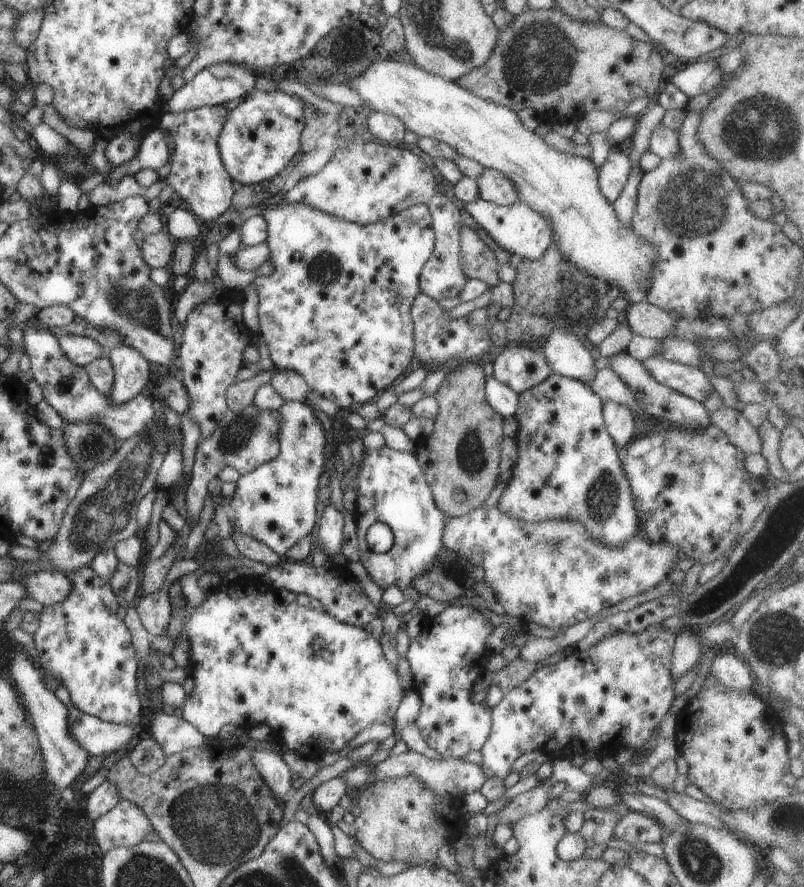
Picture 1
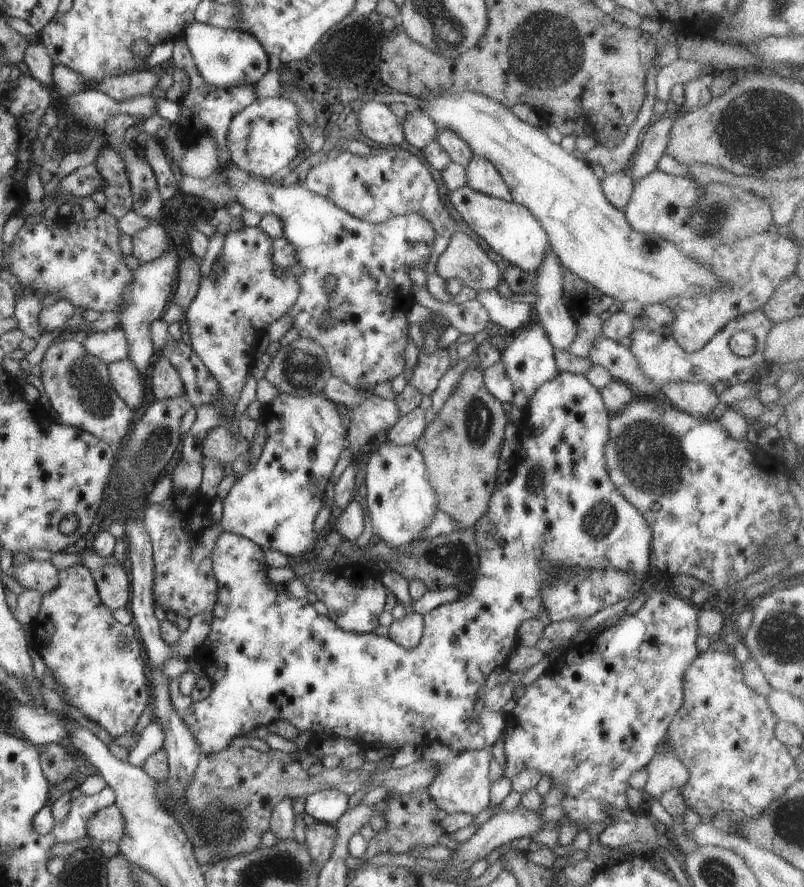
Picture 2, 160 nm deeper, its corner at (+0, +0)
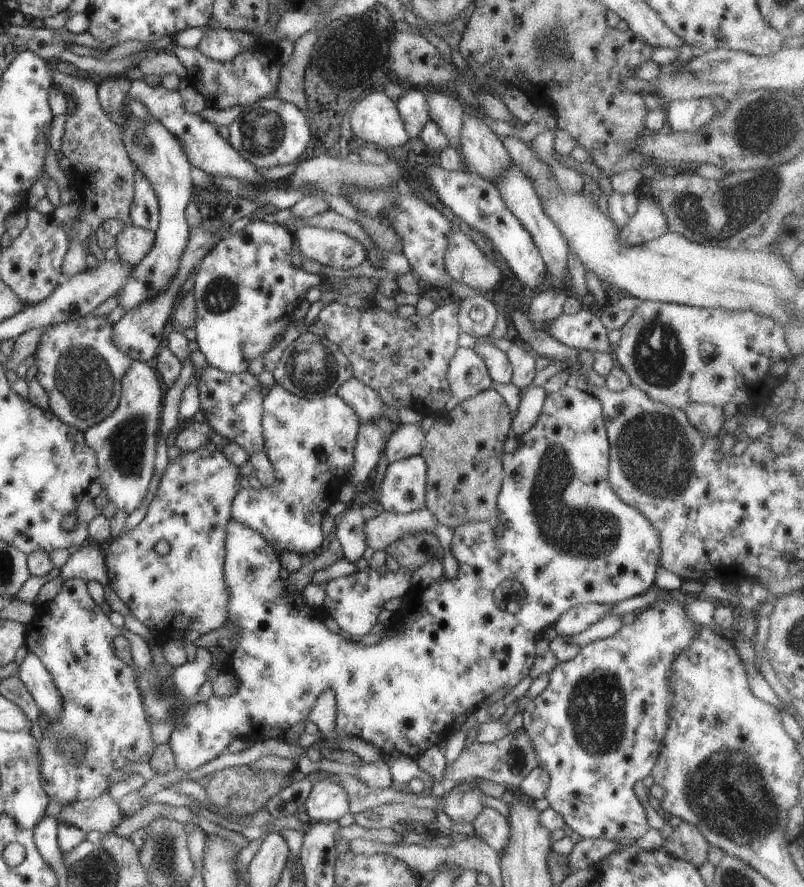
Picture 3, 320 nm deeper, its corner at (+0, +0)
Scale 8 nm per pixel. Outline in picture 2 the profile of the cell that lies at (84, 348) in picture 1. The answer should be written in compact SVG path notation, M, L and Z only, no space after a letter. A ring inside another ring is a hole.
M111 327L101 332L95 331L80 342L86 351L107 364L125 359L128 355L126 338L121 327Z

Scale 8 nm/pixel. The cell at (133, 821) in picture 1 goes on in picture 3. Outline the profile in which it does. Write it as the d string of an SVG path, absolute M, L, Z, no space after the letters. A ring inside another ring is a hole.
M105 790L99 796L92 799L79 799L71 801L70 803L62 805L56 820L63 823L72 824L84 833L95 832L106 833L113 831L113 829L121 822L120 808L113 800L113 797Z

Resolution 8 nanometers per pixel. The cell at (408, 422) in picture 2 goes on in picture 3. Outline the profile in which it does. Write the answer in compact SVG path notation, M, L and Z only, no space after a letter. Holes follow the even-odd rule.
M404 424L391 433L383 447L383 456L389 464L411 455L419 455L423 443L423 430L417 424Z

